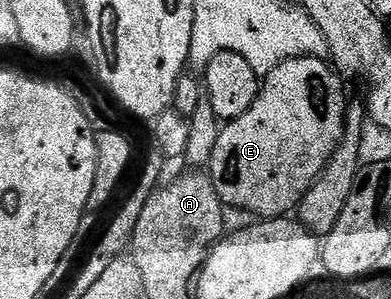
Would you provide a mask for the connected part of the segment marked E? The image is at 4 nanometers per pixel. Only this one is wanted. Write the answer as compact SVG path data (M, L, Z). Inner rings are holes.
M292 58L283 64L279 64L279 68L275 68L269 74L264 75L261 91L257 94L255 104L251 104L251 108L247 108L247 112L243 112L243 116L239 116L234 122L228 123L222 129L219 140L215 144L215 152L207 167L207 175L213 182L214 190L226 207L234 206L237 210L246 210L249 214L257 214L253 216L258 219L268 220L288 215L300 203L301 197L309 191L313 181L321 175L327 160L331 160L335 148L341 143L341 138L345 135L346 107L343 102L341 106L341 85L343 85L342 79L334 73L330 63L319 58Z

